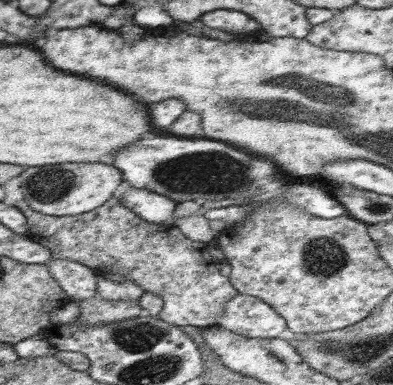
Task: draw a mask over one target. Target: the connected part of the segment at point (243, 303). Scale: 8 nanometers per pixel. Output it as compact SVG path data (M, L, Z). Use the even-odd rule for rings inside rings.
M237 294L225 303L222 316L213 325L246 337L275 339L279 332L287 328L287 321L260 298Z

